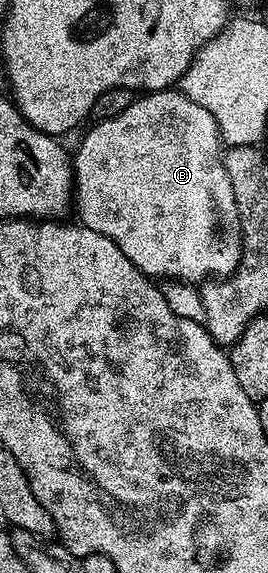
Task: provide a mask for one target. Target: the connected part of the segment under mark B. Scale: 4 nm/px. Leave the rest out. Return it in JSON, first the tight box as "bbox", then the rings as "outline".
{"bbox":[72,89,244,285],"outline":[[[169,89],[167,91],[149,91],[133,98],[130,109],[118,113],[118,117],[102,119],[91,124],[93,127],[84,135],[80,148],[74,151],[72,160],[72,178],[74,180],[74,211],[80,214],[79,222],[83,226],[94,229],[94,233],[102,233],[102,237],[110,237],[126,257],[142,272],[156,281],[183,281],[189,285],[200,285],[213,277],[227,277],[236,270],[240,257],[244,252],[244,238],[240,232],[238,205],[234,201],[234,185],[230,185],[230,173],[226,173],[226,165],[222,154],[220,130],[207,107],[198,105],[198,101],[190,101],[183,91]]]}

